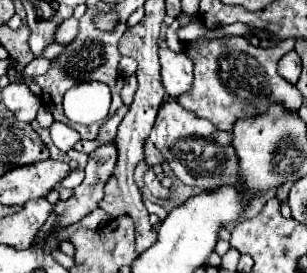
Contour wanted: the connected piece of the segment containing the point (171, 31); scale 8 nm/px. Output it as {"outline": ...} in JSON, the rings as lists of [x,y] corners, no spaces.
{"outline":[[[175,19],[174,22],[168,27],[166,32],[166,42],[172,51],[181,52],[184,49],[184,43],[182,43],[177,35],[181,25],[180,22]]]}

